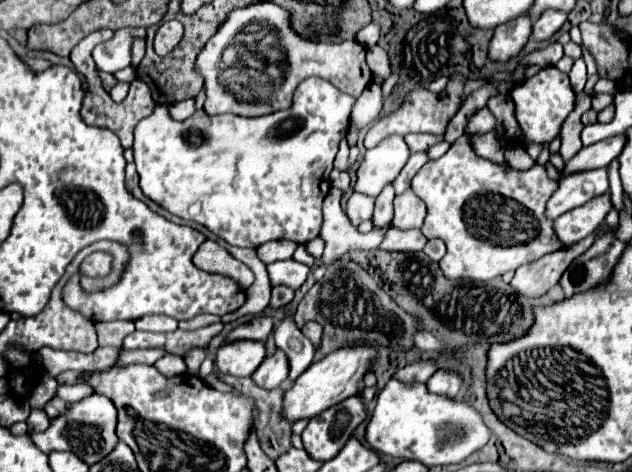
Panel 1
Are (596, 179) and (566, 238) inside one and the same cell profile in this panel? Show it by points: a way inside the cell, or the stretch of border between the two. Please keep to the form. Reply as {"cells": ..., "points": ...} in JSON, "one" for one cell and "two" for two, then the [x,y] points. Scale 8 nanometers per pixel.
{"cells":"two","points":[[553,221],[559,216],[579,206],[583,206],[589,200],[608,193]]}

